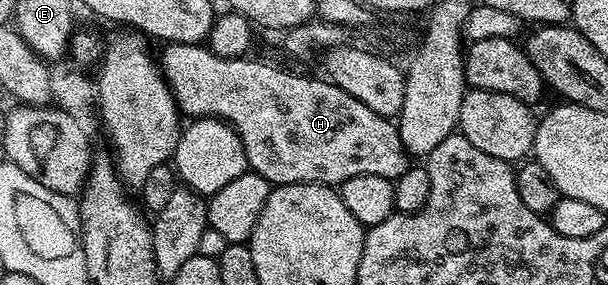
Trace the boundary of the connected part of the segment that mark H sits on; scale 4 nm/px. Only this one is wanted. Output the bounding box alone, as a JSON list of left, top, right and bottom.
[160,43,408,187]

